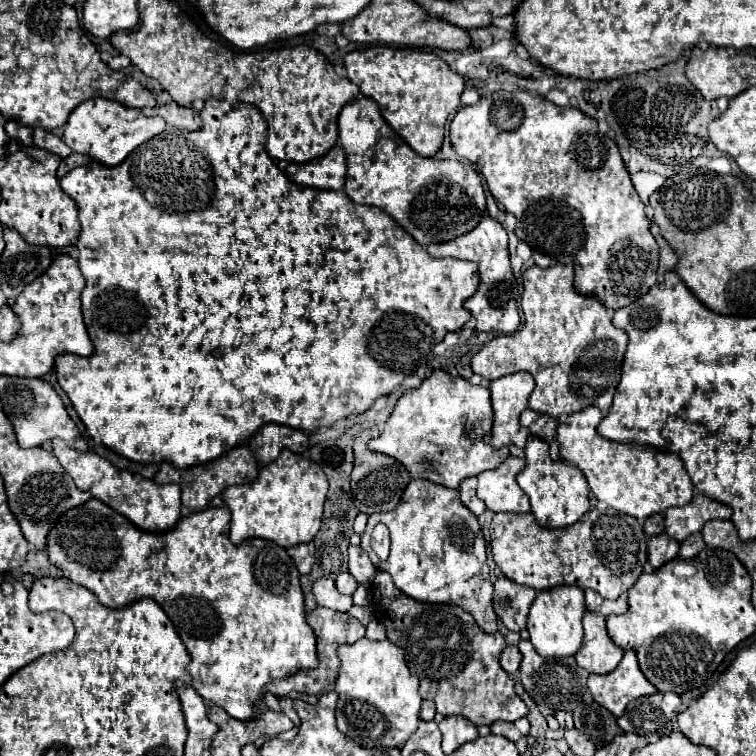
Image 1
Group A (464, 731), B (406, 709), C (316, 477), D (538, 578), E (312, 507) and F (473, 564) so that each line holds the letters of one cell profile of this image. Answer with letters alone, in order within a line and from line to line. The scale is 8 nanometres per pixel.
A
B
C E
D
F

